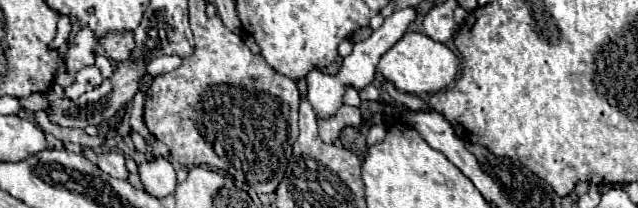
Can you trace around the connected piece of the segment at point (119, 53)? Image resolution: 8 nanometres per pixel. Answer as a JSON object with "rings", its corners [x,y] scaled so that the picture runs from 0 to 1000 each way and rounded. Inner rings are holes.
{"rings":[[[174,159],[158,188],[158,226],[177,293],[196,293],[208,245],[208,159]]]}

